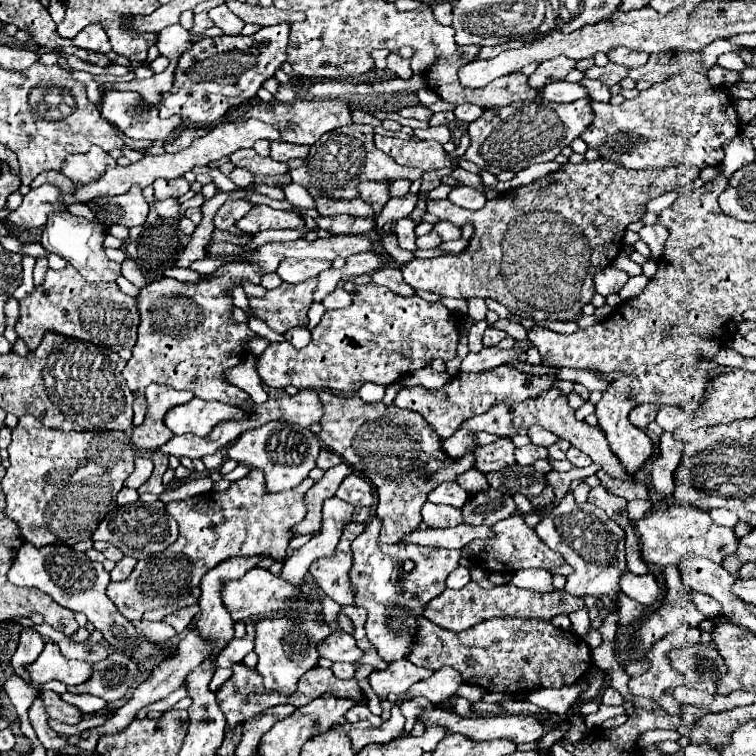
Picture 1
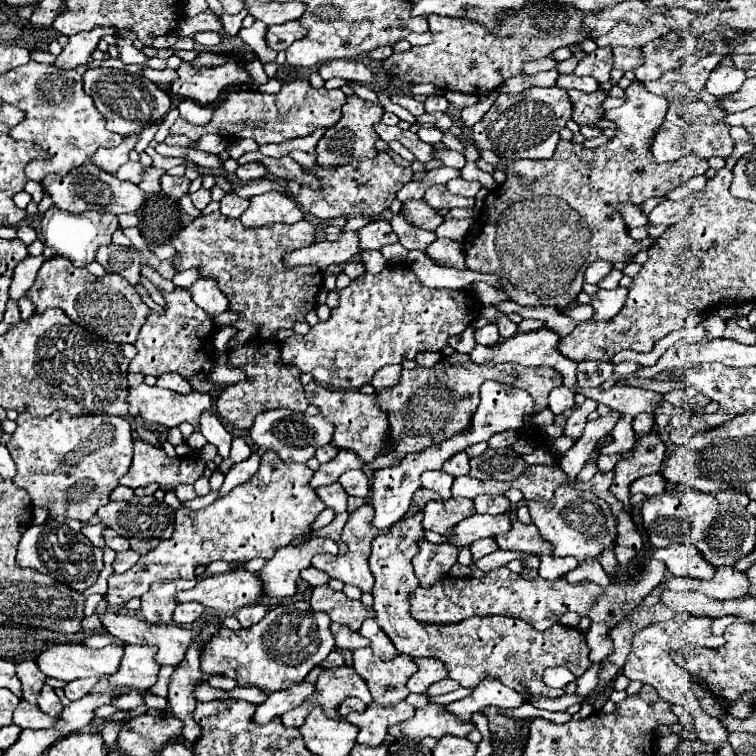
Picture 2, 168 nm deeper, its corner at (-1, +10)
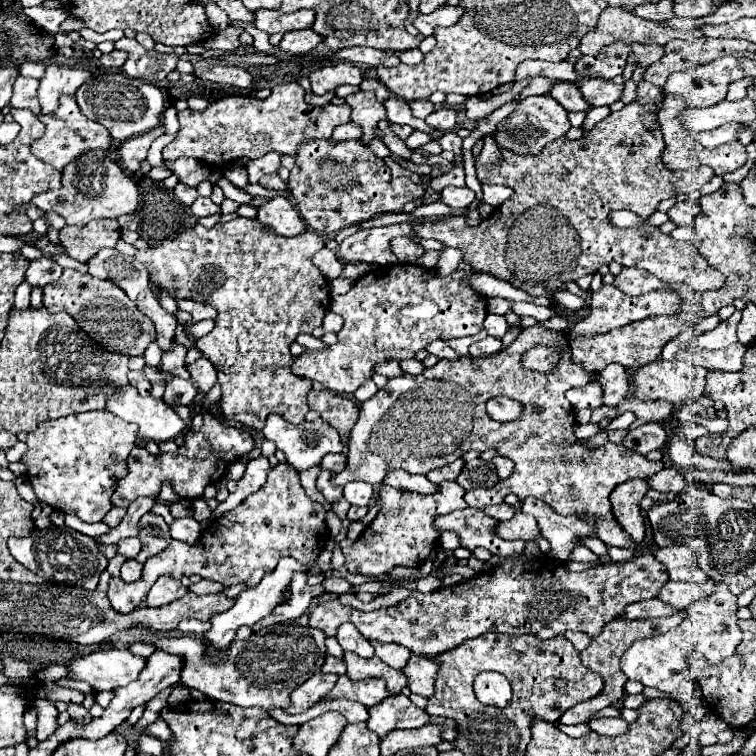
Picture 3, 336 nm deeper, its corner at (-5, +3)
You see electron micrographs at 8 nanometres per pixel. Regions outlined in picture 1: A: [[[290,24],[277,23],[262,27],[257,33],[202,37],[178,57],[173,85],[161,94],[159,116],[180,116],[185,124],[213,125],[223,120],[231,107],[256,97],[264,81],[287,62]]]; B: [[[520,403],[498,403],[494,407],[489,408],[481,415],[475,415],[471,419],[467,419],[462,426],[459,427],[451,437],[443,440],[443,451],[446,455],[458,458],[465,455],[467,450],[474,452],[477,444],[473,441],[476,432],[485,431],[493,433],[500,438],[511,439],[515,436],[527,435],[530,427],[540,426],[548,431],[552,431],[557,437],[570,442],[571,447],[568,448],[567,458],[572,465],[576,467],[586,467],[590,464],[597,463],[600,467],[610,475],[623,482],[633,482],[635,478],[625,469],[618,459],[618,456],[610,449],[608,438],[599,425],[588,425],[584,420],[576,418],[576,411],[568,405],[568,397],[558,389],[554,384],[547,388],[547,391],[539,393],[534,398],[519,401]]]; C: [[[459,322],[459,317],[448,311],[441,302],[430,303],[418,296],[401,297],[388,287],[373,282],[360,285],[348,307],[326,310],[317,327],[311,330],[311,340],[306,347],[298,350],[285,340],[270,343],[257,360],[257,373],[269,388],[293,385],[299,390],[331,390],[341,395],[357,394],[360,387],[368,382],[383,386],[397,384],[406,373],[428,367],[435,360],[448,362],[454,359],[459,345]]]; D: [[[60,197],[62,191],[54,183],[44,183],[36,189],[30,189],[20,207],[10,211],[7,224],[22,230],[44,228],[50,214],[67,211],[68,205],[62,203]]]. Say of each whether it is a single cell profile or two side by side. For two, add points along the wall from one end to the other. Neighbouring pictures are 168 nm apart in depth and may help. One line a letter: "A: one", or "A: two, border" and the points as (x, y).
A: one
B: two, border (571, 446), (577, 447), (592, 461)
C: one
D: one

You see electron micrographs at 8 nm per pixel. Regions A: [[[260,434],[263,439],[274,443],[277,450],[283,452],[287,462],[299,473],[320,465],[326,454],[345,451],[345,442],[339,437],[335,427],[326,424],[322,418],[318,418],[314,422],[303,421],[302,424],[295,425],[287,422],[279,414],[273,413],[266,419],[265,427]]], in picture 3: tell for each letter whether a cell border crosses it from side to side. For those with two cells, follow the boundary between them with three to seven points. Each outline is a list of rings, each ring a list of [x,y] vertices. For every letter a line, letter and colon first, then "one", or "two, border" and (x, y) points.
A: one

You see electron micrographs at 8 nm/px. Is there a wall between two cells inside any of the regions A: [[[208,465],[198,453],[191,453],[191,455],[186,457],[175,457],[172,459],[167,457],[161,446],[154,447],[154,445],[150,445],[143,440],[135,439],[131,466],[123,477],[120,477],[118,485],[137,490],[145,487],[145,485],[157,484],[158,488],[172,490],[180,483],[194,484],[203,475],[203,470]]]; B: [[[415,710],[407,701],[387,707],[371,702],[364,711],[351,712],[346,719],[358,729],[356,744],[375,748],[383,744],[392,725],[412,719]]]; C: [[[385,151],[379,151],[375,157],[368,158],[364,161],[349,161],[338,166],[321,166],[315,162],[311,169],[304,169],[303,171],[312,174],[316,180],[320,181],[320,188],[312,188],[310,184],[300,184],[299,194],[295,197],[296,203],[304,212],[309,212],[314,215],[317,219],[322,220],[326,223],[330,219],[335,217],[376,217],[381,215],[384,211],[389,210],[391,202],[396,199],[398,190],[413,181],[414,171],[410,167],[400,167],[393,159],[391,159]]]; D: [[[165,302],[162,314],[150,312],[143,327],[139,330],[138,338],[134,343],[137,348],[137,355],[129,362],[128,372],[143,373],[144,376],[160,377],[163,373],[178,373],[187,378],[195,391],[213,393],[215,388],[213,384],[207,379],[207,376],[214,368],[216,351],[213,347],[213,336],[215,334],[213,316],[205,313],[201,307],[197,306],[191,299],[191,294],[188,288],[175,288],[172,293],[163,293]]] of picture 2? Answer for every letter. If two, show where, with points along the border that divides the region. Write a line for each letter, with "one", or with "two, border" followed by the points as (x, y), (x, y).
A: one
B: one
C: one
D: one

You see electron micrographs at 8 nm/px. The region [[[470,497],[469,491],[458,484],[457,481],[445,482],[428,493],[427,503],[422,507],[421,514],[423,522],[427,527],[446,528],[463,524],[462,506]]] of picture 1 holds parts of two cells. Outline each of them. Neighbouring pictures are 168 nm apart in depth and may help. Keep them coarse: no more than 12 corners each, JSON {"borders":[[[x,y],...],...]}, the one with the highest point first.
{"borders":[[[457,481],[428,493],[427,501],[461,509],[470,497]],[[427,501],[421,510],[427,527],[463,524],[462,510]]]}

